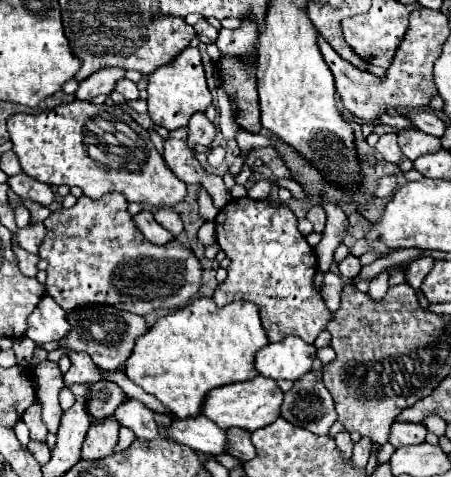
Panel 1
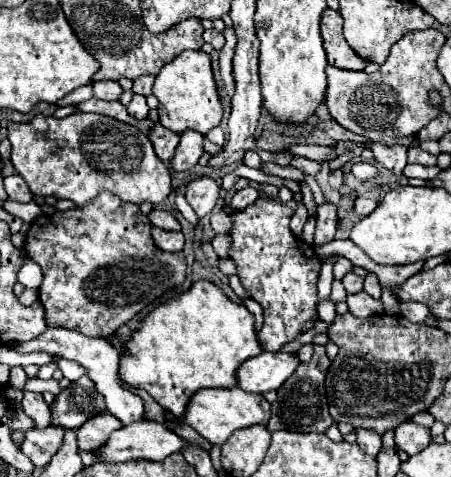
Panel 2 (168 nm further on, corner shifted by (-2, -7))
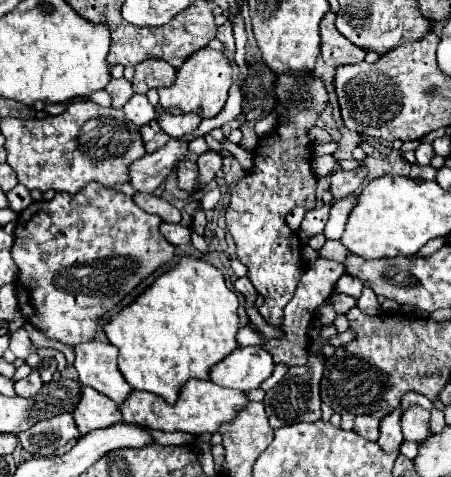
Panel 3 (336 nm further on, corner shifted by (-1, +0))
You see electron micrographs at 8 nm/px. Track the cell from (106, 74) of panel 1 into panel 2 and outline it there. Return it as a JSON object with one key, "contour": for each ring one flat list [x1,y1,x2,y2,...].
{"contour":[[96,81,92,83,94,89,94,99,102,99,102,101,118,101,118,97,122,95,122,87,118,85,118,81]]}

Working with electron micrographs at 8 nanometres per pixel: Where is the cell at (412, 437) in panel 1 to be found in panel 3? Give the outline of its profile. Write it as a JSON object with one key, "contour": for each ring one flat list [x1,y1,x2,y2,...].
{"contour":[[417,404,409,406,403,412,401,428,403,428,405,440,411,440,411,442,425,440,427,438,427,432,429,432,429,412,425,408,417,406]]}

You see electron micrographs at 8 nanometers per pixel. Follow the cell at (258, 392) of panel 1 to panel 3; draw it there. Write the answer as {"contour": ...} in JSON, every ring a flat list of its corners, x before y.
{"contour":[[187,380,187,384,179,390,179,398,173,406,151,392,133,390,127,396,127,400,123,400,119,410,123,414,123,420,129,424,139,424,139,426,147,426,147,428,155,428,155,430,163,430,163,432,175,432,175,430,189,432,189,434,197,436,203,432,215,434,217,428,223,422,229,422,233,416,237,416,237,412,245,404,247,404,247,398,239,390,217,386,211,380]]}

